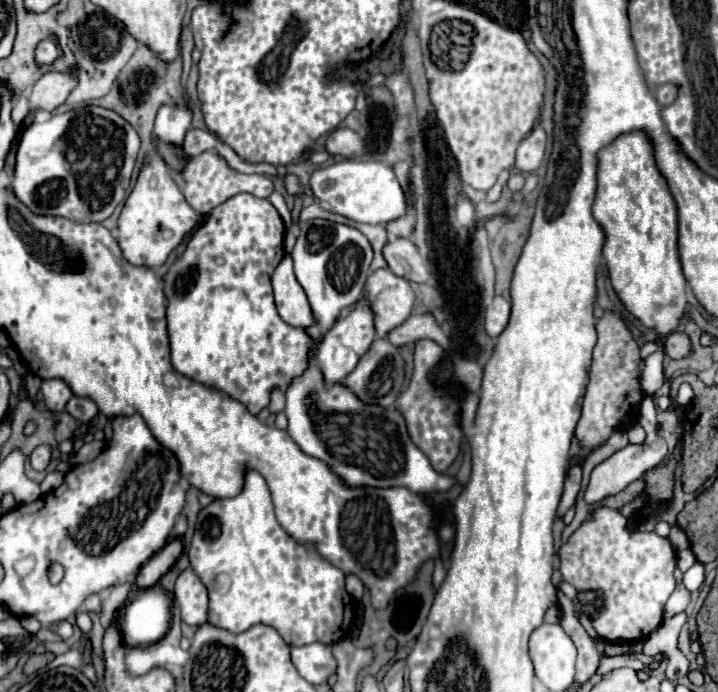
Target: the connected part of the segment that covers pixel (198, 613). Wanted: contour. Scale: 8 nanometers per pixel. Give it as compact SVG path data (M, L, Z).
M185 568L173 590L173 600L181 610L181 620L189 626L201 626L207 622L207 588L197 578L193 568Z

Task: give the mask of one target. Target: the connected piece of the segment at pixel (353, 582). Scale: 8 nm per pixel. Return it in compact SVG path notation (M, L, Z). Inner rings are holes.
M353 574L347 576L347 592L349 592L355 600L361 600L361 596L363 596L363 582L361 582L359 576L353 576Z

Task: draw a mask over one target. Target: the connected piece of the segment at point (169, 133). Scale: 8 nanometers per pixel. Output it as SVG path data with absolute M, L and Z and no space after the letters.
M163 106L155 120L155 138L171 146L183 146L185 134L191 128L191 112L185 106Z

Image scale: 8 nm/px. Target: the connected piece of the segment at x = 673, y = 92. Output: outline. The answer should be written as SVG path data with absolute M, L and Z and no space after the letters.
M661 84L661 86L655 88L655 98L661 106L671 104L675 100L675 96L677 96L677 86L675 84Z

